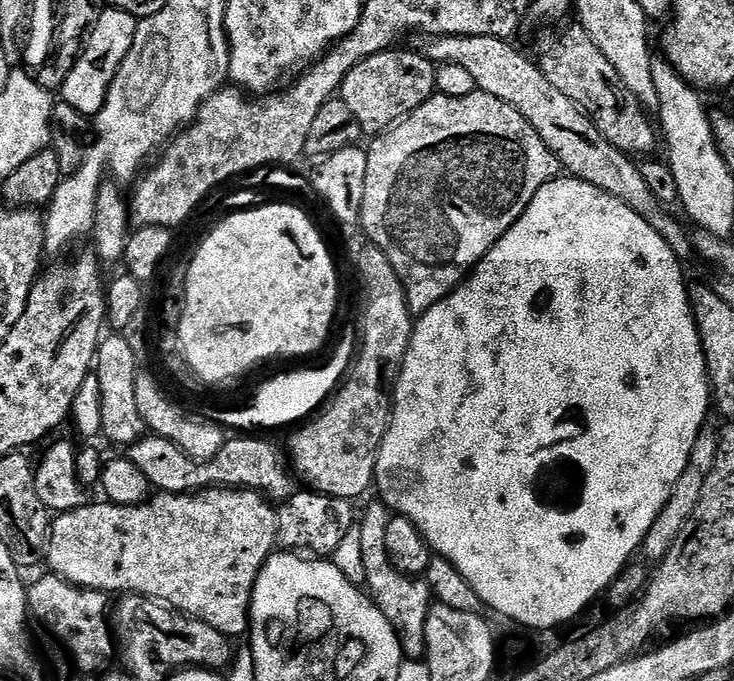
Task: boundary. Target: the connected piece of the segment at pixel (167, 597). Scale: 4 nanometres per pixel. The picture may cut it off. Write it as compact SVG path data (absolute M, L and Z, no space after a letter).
M201 488L199 492L162 492L157 491L151 498L143 503L134 505L120 505L109 502L102 504L85 503L83 508L76 508L72 512L59 513L51 521L48 534L48 550L46 564L49 564L51 575L59 576L61 580L67 580L69 584L76 585L79 589L92 589L107 594L131 594L133 596L147 596L175 611L182 612L186 616L192 616L195 620L206 622L214 626L223 636L237 638L249 631L248 610L252 607L252 591L256 585L258 574L262 566L267 562L278 544L276 530L277 509L273 501L268 497L252 492L249 488Z

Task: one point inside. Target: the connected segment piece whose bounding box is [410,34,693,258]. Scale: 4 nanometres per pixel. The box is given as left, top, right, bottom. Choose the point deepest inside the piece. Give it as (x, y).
(498, 68)

